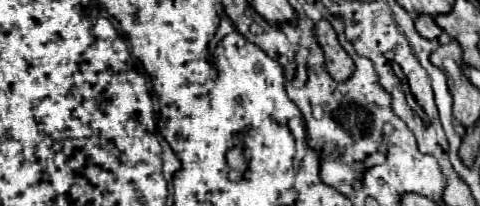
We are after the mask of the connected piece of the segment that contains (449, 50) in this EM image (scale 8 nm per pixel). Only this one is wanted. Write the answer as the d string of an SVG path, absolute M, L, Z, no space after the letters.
M451 40L449 44L439 46L439 48L431 54L431 62L433 62L435 66L439 66L439 68L443 68L443 60L445 60L445 58L453 58L459 66L463 64L463 60L461 60L461 48L459 48L459 44L457 44L455 40Z

